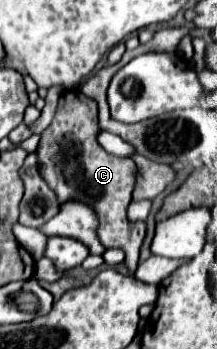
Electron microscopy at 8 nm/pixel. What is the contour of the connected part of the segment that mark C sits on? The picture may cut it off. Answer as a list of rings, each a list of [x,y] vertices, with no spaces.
[[[65,91],[59,99],[59,109],[55,115],[53,125],[43,131],[41,135],[41,143],[37,147],[37,155],[39,155],[39,171],[43,175],[43,179],[55,189],[55,193],[69,193],[71,197],[79,197],[81,201],[89,203],[99,219],[99,239],[101,243],[109,249],[109,247],[119,247],[125,251],[125,263],[131,271],[137,269],[139,263],[139,253],[141,253],[141,245],[145,239],[145,225],[131,225],[131,221],[127,219],[127,207],[131,203],[131,191],[135,187],[135,175],[137,175],[137,167],[131,159],[119,159],[111,153],[107,153],[99,143],[97,143],[97,131],[99,131],[99,109],[97,103],[91,101],[89,97],[85,97],[81,91]]]

